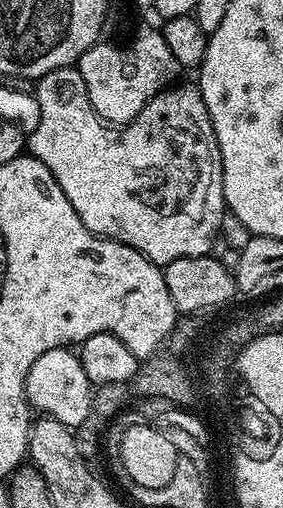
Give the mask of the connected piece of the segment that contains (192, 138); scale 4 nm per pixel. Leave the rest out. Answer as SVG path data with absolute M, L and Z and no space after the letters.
M62 66L59 70L50 70L44 78L38 79L36 86L39 87L34 87L33 93L40 104L40 122L29 134L30 157L36 158L38 162L45 164L45 168L49 168L53 180L57 180L61 192L65 192L69 204L73 204L77 216L81 216L81 224L85 224L89 232L99 235L100 238L112 238L115 242L141 252L141 256L145 256L160 268L168 266L173 260L212 253L211 245L217 242L217 235L220 233L225 213L223 169L221 168L221 148L217 144L217 136L209 120L209 108L205 108L205 100L201 96L198 85L176 85L174 88L162 90L157 96L153 96L153 100L149 100L149 104L145 104L145 108L141 108L141 112L137 112L133 121L120 125L118 128L95 115L95 109L89 104L89 92L85 92L85 80L81 80L81 72L75 66Z

